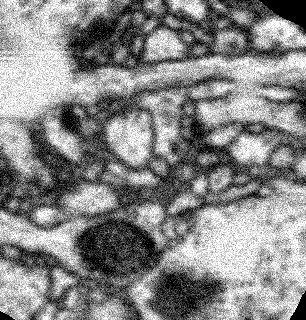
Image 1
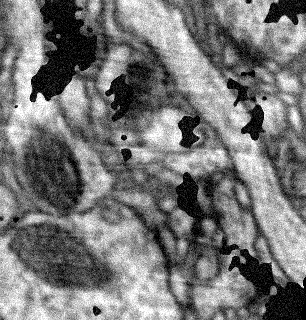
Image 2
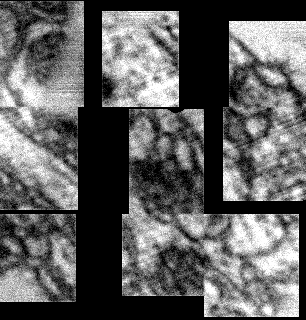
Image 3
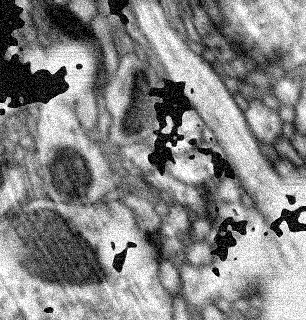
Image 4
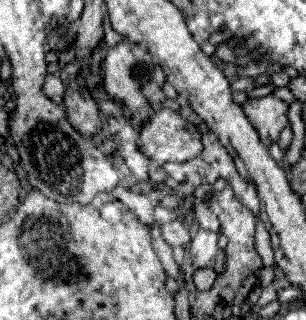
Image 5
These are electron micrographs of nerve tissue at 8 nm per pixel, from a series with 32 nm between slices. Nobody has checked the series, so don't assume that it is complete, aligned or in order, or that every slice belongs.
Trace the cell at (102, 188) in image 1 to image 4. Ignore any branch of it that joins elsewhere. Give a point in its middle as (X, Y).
(86, 103)

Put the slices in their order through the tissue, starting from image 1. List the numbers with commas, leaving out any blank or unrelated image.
1, 5, 3, 2, 4

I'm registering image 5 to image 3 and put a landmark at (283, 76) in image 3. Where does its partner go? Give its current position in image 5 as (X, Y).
(254, 199)

